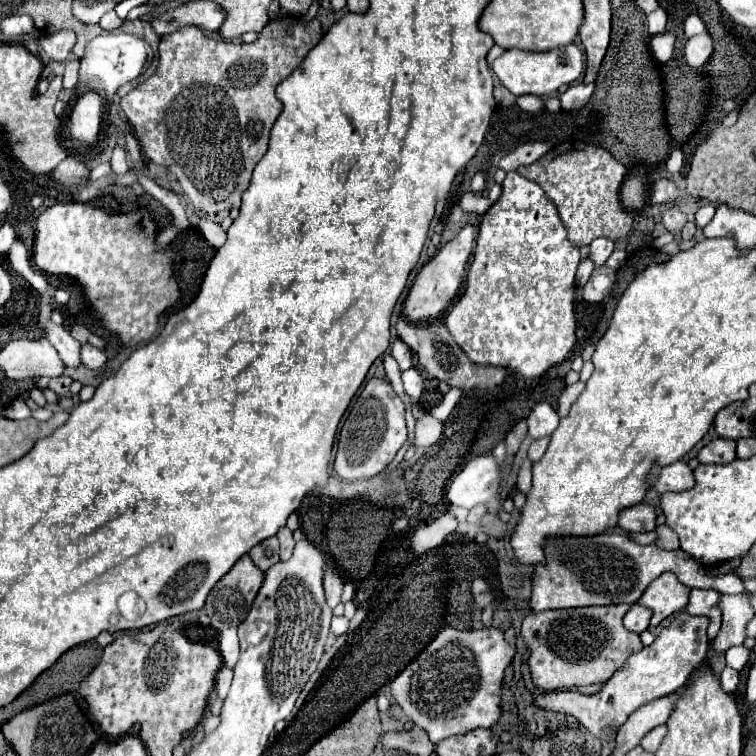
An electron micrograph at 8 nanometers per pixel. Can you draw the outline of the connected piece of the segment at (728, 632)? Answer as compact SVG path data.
M720 594L720 612L722 628L712 642L714 654L724 654L732 646L740 646L746 636L744 628L754 618L754 608L748 594Z

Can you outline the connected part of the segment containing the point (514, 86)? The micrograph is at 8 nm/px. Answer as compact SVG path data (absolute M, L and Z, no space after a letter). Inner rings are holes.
M570 44L560 50L550 50L550 52L524 52L524 50L506 50L504 56L494 60L492 64L494 74L498 80L514 94L514 96L524 96L524 94L534 94L540 98L556 94L556 90L562 84L572 84L584 70L584 56L582 52Z

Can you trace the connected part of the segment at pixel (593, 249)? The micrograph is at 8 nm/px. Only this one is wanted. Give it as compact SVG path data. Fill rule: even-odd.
M598 238L598 240L594 240L592 244L590 244L590 248L588 248L588 258L594 262L594 268L598 268L598 266L602 266L606 260L608 260L608 256L612 254L612 250L614 250L614 244L610 244L612 240L602 240L602 238Z

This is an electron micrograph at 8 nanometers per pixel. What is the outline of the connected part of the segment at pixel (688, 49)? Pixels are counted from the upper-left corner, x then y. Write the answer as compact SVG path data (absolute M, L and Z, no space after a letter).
M708 32L690 38L684 46L684 60L690 70L698 70L700 66L704 66L710 54L712 54L712 38Z

